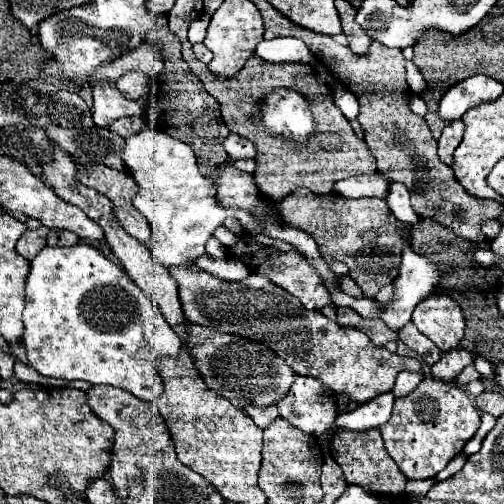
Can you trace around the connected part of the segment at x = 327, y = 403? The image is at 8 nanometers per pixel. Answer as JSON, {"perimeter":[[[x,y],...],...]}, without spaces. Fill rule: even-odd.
{"perimeter":[[[296,376],[290,392],[278,402],[280,416],[306,434],[320,436],[334,426],[336,394],[318,378]]]}

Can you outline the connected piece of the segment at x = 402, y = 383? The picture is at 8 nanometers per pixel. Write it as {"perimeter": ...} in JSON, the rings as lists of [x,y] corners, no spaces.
{"perimeter":[[[402,371],[396,378],[396,384],[392,388],[394,396],[406,396],[412,392],[423,379],[422,372]]]}

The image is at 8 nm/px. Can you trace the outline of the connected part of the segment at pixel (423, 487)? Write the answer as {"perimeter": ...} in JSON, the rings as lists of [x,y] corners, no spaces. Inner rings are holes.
{"perimeter":[[[434,478],[426,480],[408,480],[406,484],[406,494],[417,498],[422,498],[435,483],[436,480],[434,480]]]}

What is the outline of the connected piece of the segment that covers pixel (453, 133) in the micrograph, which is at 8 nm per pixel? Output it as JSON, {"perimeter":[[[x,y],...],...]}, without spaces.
{"perimeter":[[[460,118],[442,130],[442,136],[438,140],[438,156],[444,164],[452,164],[452,152],[462,142],[462,134],[464,134],[464,122]]]}

